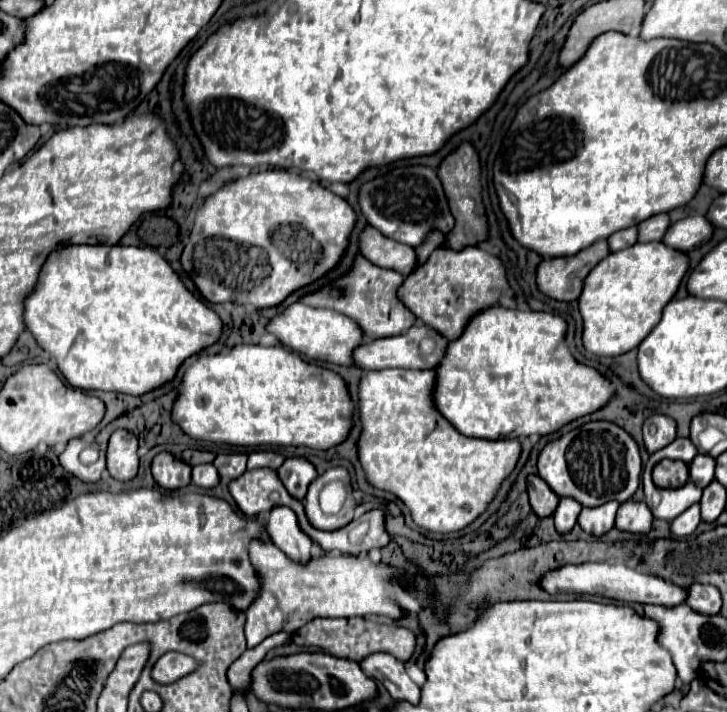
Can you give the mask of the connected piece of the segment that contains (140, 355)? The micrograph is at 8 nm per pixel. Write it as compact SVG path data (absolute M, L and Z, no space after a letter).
M71 246L59 252L53 252L49 256L49 260L45 262L39 282L33 290L33 294L27 298L25 302L25 324L27 330L33 332L33 336L37 338L39 346L51 354L51 358L57 362L59 372L67 378L67 382L75 388L81 390L105 390L105 392L121 392L121 394L131 394L131 396L143 396L147 392L153 392L155 388L161 388L163 384L171 382L177 376L179 366L199 354L201 350L213 346L221 332L223 332L223 322L217 316L215 310L211 310L203 300L199 300L179 278L179 274L165 262L165 258L159 252L150 247L139 246Z

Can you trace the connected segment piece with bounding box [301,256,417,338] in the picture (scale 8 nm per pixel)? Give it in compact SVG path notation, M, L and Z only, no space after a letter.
M359 256L351 274L347 274L347 278L341 278L339 282L333 282L331 286L325 286L325 288L305 296L301 302L315 306L315 308L329 308L329 310L341 312L341 314L357 320L357 324L365 332L365 338L399 336L399 334L407 332L417 320L411 314L411 310L405 304L401 304L401 300L397 298L397 290L403 284L403 280L405 278L401 274L397 274L395 270L385 270L385 268L373 266L363 256Z

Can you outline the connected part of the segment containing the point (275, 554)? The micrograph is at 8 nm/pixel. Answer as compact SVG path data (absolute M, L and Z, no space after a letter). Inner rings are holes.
M251 542L249 548L251 562L257 568L257 574L263 582L261 596L245 612L245 636L247 648L261 644L267 636L275 632L293 634L305 622L323 616L323 618L351 618L351 616L389 616L399 620L403 608L391 596L389 586L405 586L405 570L373 562L367 554L351 556L345 552L321 552L313 554L309 562L291 560L271 542Z

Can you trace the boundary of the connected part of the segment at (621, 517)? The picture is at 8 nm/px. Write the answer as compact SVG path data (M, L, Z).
M625 502L625 506L619 506L615 526L621 532L649 534L653 526L653 514L645 502Z

